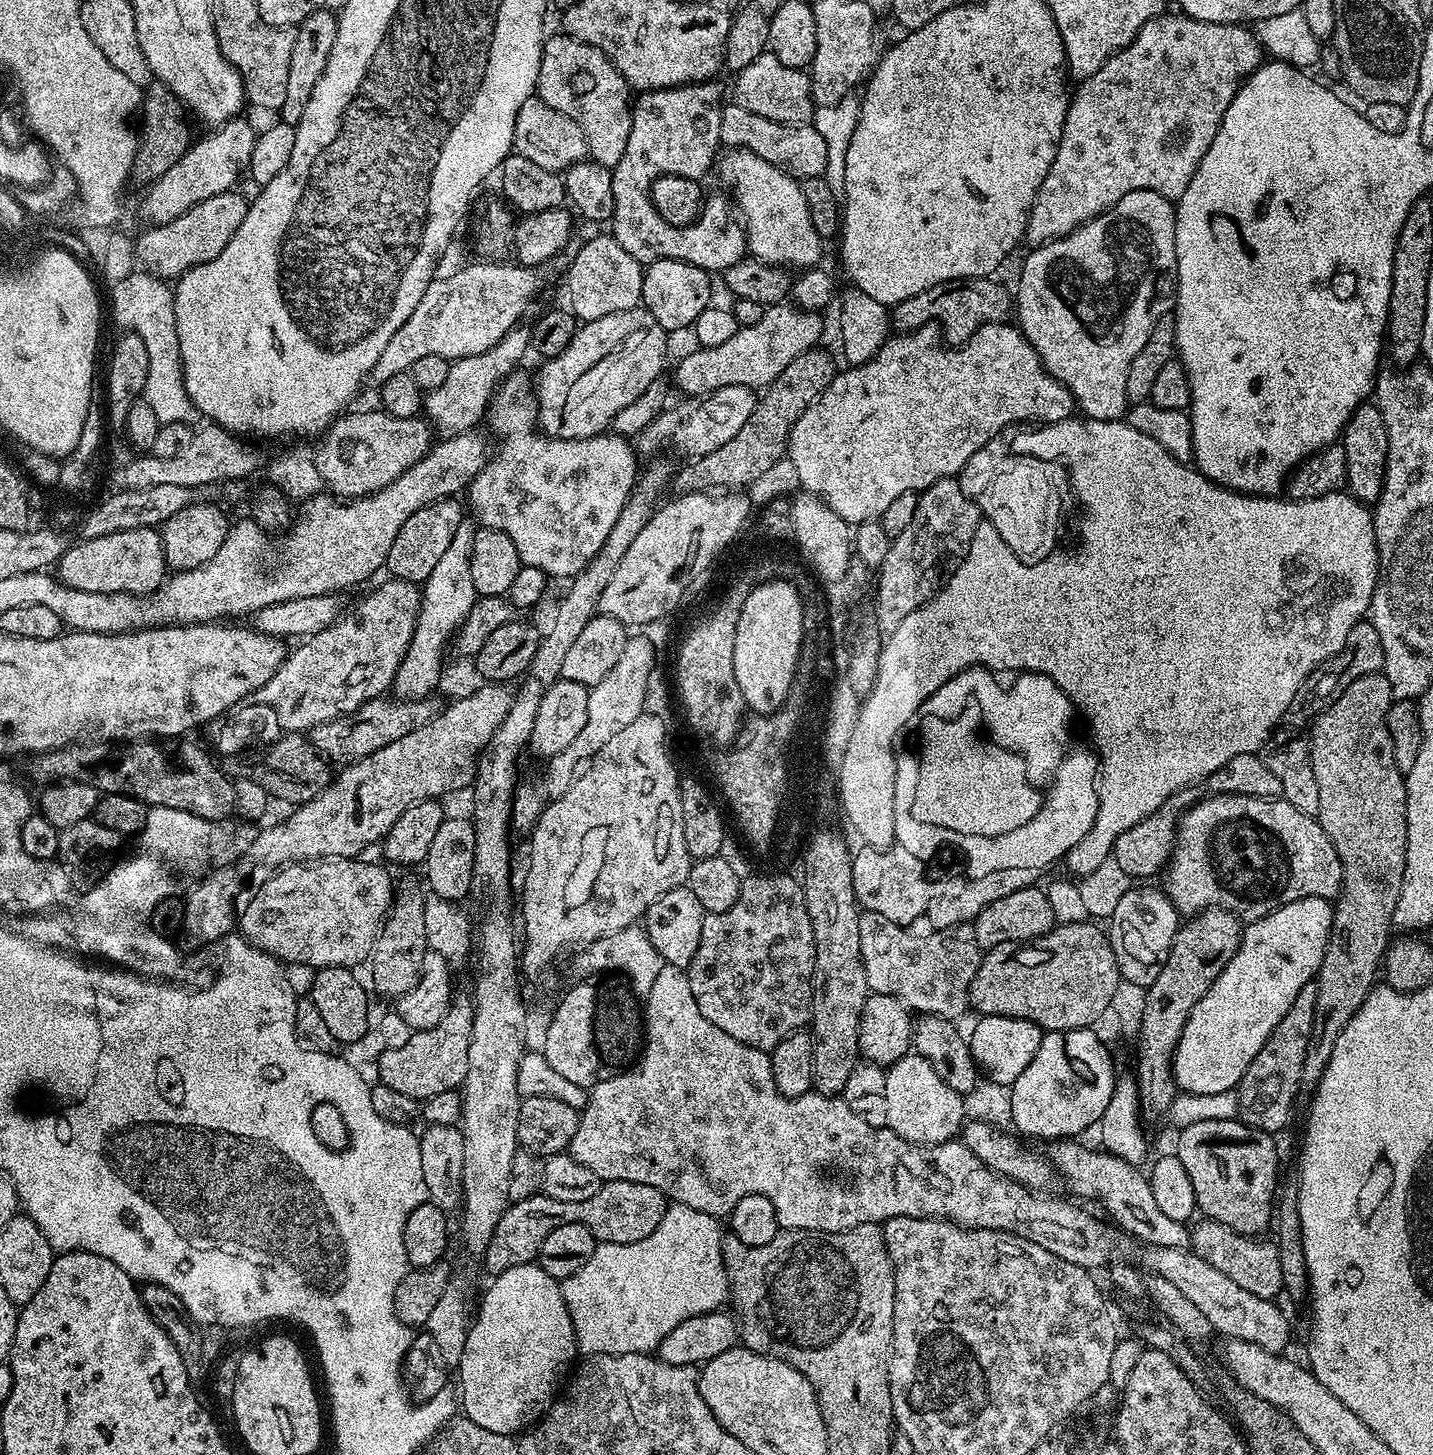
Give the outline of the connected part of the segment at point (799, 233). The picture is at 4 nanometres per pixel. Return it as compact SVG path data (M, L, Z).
M745 148L727 149L719 157L718 172L719 168L721 182L729 188L727 191L739 215L746 221L743 229L744 236L748 239L748 252L763 264L771 264L777 268L815 269L815 264L820 260L822 239L811 222L810 206L803 194L801 181L778 170L778 166L770 166L770 162L758 158Z

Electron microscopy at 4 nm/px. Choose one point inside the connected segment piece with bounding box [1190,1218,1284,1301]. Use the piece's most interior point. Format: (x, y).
(1253, 1263)

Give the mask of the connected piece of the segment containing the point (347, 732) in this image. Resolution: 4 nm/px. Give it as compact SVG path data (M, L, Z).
M379 698L367 701L352 712L313 726L310 739L312 745L329 761L337 760L337 765L340 766L353 764L356 760L374 754L374 750L382 750L382 746L390 746L390 742L398 742L398 738L418 730L418 726L426 726L426 722L433 720L440 711L442 704L439 704L436 698L423 700Z

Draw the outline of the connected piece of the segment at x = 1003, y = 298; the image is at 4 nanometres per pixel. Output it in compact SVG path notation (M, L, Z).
M991 277L952 280L932 286L920 294L914 294L893 307L893 327L897 331L905 332L913 331L924 323L937 323L941 327L943 339L949 345L962 345L983 325L1001 323L1009 317L1012 310L1011 293L995 280Z

